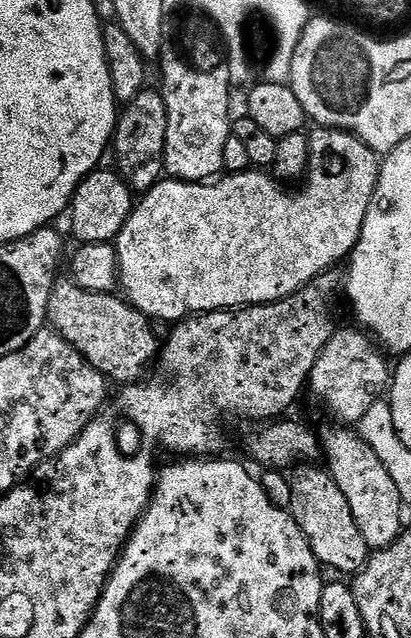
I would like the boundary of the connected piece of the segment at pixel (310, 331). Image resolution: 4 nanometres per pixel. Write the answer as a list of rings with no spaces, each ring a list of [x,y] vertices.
[[[327,272],[321,274],[319,278],[313,278],[302,290],[297,290],[292,296],[288,296],[279,302],[269,302],[263,306],[244,306],[236,310],[213,310],[207,314],[196,314],[189,318],[183,318],[181,322],[173,327],[174,330],[160,346],[160,353],[156,359],[156,370],[158,366],[158,378],[151,377],[149,380],[143,380],[133,384],[126,384],[121,387],[118,394],[118,410],[123,415],[125,421],[138,427],[142,433],[143,443],[154,446],[163,446],[170,456],[218,456],[222,450],[222,426],[218,421],[222,414],[231,414],[234,418],[262,418],[258,420],[278,420],[283,417],[282,414],[298,398],[301,390],[307,389],[310,373],[320,356],[320,352],[332,340],[336,329],[334,323],[334,310],[330,307],[330,297],[334,293],[339,293],[340,278],[337,273]]]

